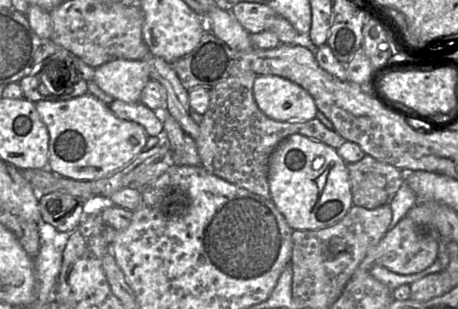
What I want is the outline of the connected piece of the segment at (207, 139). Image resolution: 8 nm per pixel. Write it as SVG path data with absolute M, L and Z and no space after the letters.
M245 73L240 76L230 77L230 78L218 83L217 85L215 85L214 87L212 87L210 89L209 108L208 108L207 112L203 115L203 120L202 120L201 124L198 125L200 133L199 133L198 138L195 140L195 143L196 143L198 154L199 154L200 160L201 160L201 164L209 173L229 182L231 184L244 188L252 193L258 194L265 198L270 198L269 183L268 183L268 163L269 163L269 159L270 159L270 156L272 155L273 151L284 139L286 139L287 137L289 137L292 134L301 134L306 137L318 140L322 143L325 143L326 145L329 145L330 147L332 147L336 150L338 150L342 146L342 144L344 144L345 140L336 131L327 129L324 126L324 124L322 124L322 122L320 120L318 120L317 118L314 118L307 122L280 122L280 121L276 121L276 120L273 120L273 119L270 119L269 117L267 117L264 113L261 112L261 110L258 108L258 106L254 100L253 85L254 85L256 77L257 77L257 75L254 73Z

